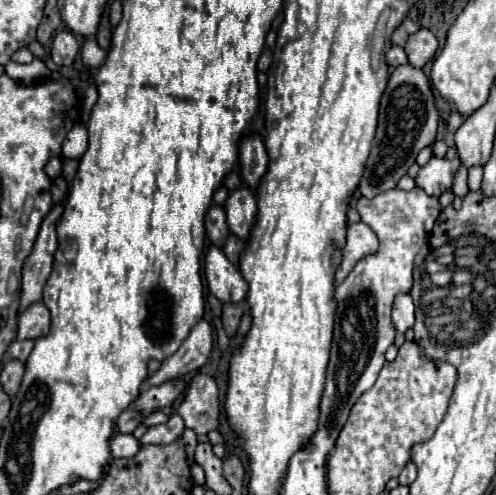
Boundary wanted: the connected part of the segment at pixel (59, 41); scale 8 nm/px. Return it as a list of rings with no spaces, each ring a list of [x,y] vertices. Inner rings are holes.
[[[60,31],[52,39],[52,61],[56,65],[72,65],[78,55],[78,41],[70,31]]]

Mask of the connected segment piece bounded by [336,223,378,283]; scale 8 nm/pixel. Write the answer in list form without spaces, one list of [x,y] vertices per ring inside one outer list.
[[[354,223],[348,227],[346,235],[346,247],[342,255],[342,263],[336,271],[336,283],[342,283],[346,275],[352,271],[352,267],[368,255],[374,255],[378,251],[378,239],[376,233],[366,223]]]

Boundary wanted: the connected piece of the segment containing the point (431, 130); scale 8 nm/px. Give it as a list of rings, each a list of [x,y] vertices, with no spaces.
[[[412,65],[396,67],[388,79],[388,87],[380,101],[378,131],[372,141],[372,151],[358,187],[360,195],[372,199],[378,193],[394,189],[398,181],[408,173],[418,153],[434,143],[436,129],[438,129],[438,109],[430,77],[422,69],[416,69]]]

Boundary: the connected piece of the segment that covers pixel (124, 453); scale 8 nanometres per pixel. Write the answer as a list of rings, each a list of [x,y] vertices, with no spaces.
[[[118,433],[118,435],[112,437],[110,447],[112,447],[112,457],[132,459],[132,457],[140,451],[142,443],[140,443],[134,435],[130,435],[130,433],[128,433],[128,435],[126,435],[126,433]]]

